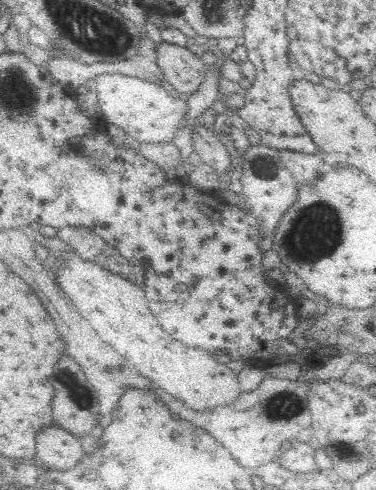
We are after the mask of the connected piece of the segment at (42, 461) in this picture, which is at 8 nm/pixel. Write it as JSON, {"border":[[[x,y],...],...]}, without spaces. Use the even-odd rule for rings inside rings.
{"border":[[[59,425],[46,427],[36,435],[35,466],[47,470],[72,469],[84,457],[87,447]]]}

